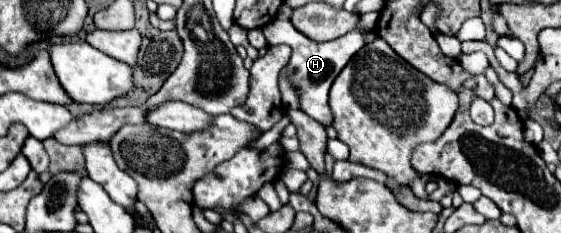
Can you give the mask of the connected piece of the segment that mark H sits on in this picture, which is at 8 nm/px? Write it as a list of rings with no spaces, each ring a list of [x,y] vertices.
[[[272,20],[268,26],[262,28],[266,40],[270,46],[274,44],[288,44],[292,48],[292,58],[290,58],[290,78],[296,94],[300,96],[300,110],[304,110],[308,116],[314,120],[322,122],[324,126],[332,124],[332,112],[328,108],[328,90],[334,82],[334,78],[340,74],[340,70],[348,64],[348,60],[364,46],[364,38],[360,30],[352,30],[344,34],[338,40],[330,42],[316,42],[298,32],[292,22],[288,20]]]

